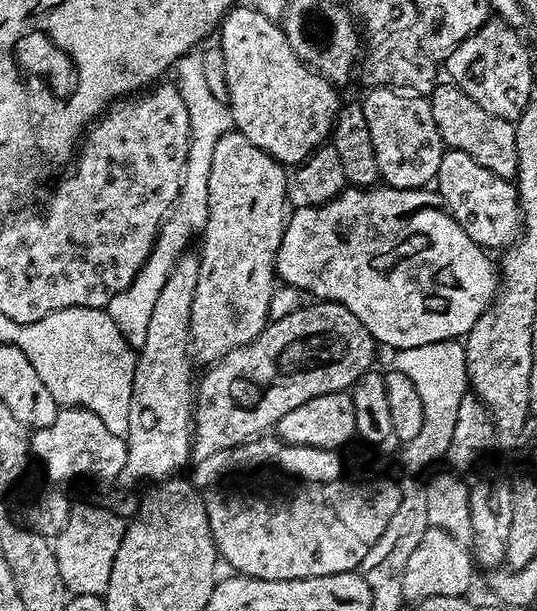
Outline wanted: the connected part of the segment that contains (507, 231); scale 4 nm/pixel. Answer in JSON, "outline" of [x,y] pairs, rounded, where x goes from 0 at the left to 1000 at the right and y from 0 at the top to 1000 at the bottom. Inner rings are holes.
{"outline":[[[831,244],[818,262],[810,311],[827,342],[898,406],[939,406],[961,391],[970,370],[970,337],[963,332],[963,308],[953,296],[922,288],[899,268],[877,262],[870,249]]]}

